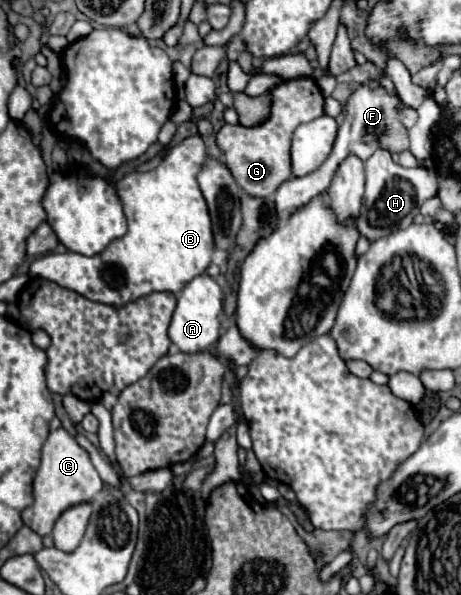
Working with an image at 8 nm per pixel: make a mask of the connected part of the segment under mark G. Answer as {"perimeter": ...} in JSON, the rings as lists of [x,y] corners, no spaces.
{"perimeter":[[[310,77],[284,81],[282,85],[272,89],[272,115],[266,123],[256,127],[242,125],[224,125],[218,133],[218,147],[224,151],[224,161],[232,171],[236,183],[254,197],[268,199],[274,191],[290,179],[290,139],[294,129],[304,123],[320,117],[324,113],[324,97],[318,83]]]}

